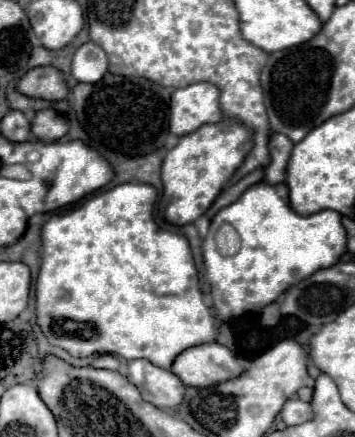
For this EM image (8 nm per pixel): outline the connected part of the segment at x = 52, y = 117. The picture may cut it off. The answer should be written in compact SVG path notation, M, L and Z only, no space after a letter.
M53 110L37 112L31 122L31 132L33 132L35 140L39 140L43 144L59 142L67 134L67 130L69 130L67 120L59 114L55 114Z

